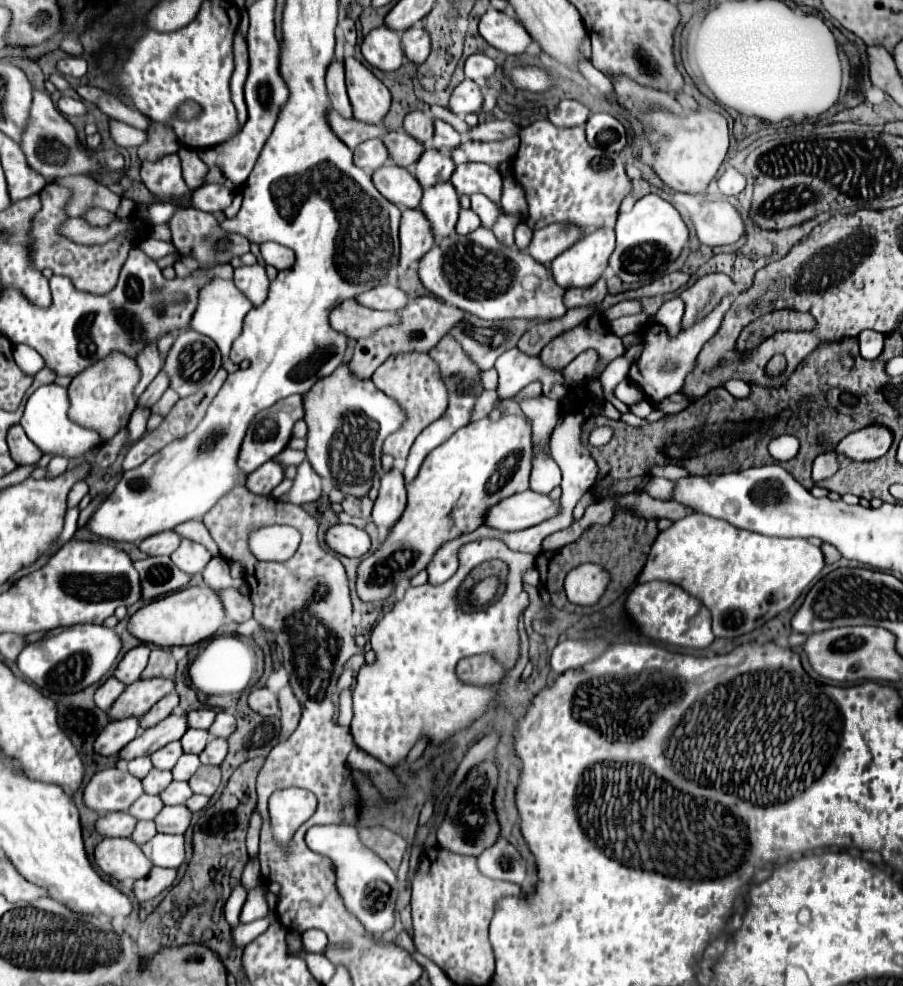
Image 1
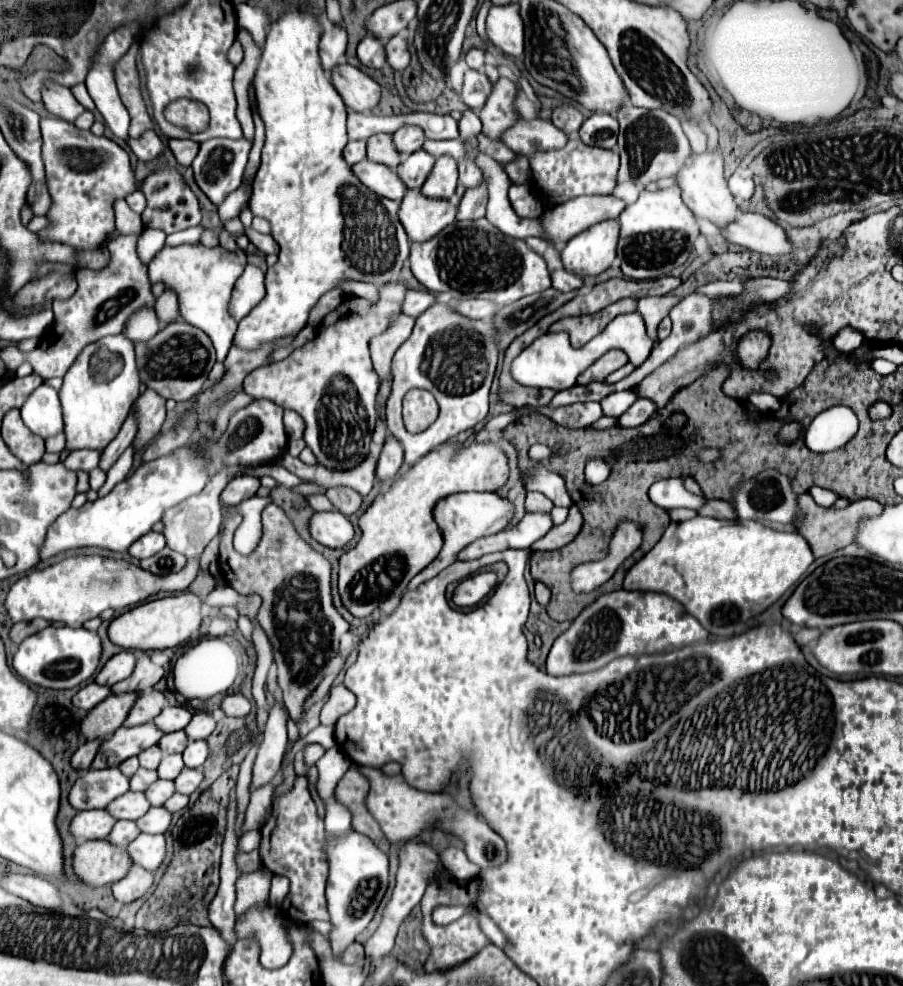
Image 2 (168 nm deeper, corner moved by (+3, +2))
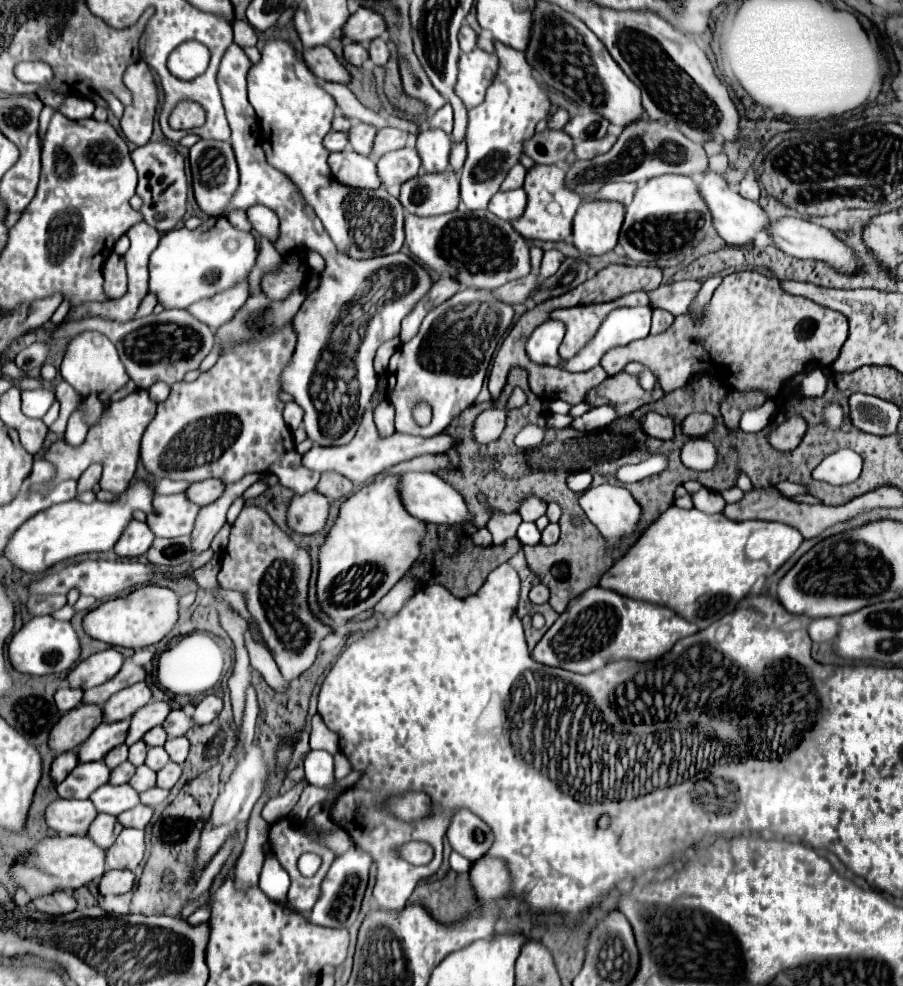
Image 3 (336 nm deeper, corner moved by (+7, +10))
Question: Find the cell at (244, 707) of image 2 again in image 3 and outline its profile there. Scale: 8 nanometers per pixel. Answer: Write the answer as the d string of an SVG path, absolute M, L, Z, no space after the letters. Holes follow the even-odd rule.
M210 694L200 704L196 704L196 708L194 708L194 712L192 712L190 718L192 718L194 724L202 726L202 724L212 722L220 714L220 710L222 710L222 698Z

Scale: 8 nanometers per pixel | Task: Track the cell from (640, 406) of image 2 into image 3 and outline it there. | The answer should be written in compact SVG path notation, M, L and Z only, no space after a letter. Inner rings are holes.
M600 406L600 408L592 408L586 414L574 418L572 424L570 424L570 428L576 428L580 432L582 430L588 432L588 430L596 430L596 428L608 426L614 418L616 418L616 412L610 406Z

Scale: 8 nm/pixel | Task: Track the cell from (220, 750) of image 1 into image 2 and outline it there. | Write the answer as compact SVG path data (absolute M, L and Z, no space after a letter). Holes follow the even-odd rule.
M206 740L190 742L182 756L184 756L184 764L188 768L200 768L204 764L204 760L208 758L208 742Z

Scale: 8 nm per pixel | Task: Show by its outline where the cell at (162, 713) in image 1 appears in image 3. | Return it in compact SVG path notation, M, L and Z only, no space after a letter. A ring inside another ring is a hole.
M138 682L120 690L118 694L110 696L108 702L102 706L104 722L118 722L130 718L138 708L146 706L152 700L152 692L146 682Z

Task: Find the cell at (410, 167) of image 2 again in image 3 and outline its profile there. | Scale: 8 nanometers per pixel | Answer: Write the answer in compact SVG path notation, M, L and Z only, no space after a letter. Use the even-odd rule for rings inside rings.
M402 148L384 154L378 164L378 176L382 180L382 186L394 186L394 184L404 184L406 180L414 178L420 168L420 156L414 148Z

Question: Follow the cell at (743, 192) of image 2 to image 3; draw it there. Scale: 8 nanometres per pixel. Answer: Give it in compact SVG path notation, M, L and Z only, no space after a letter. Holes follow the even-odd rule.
M746 176L746 178L740 182L738 192L740 192L740 196L744 196L744 198L748 198L748 200L754 200L754 202L760 198L760 186L758 186L756 178L752 178L752 176Z

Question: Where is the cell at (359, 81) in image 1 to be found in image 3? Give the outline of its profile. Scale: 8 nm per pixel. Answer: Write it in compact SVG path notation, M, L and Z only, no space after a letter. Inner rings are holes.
M328 46L306 50L304 62L310 68L310 72L316 74L316 78L322 78L328 82L342 82L342 84L346 84L350 78L346 68L338 62L338 58L334 56L334 52Z

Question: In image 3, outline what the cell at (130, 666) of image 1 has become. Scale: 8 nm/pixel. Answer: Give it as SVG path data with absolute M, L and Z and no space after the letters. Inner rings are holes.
M114 648L96 652L92 656L88 656L86 660L78 662L68 672L68 676L66 676L68 686L80 688L80 690L100 686L118 674L118 670L122 668L122 662L124 662L124 656Z

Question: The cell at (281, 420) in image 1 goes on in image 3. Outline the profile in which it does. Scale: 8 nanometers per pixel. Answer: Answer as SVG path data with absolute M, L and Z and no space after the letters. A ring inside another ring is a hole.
M288 324L280 332L258 344L242 344L238 348L226 350L208 372L198 376L198 380L174 384L170 396L158 404L158 412L142 436L140 460L146 472L154 478L186 482L218 478L224 484L238 482L252 472L276 474L280 484L292 488L296 494L316 490L320 474L304 468L302 456L294 448L290 428L284 424L284 402L278 396L282 392L280 376L282 370L288 366L288 360L292 358L294 344L296 334L292 332L292 324Z

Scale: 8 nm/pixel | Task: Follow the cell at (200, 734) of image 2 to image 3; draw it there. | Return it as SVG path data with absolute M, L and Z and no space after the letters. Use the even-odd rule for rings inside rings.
M174 708L174 710L166 716L162 728L168 732L168 738L184 736L186 730L192 728L192 718L190 718L182 708Z

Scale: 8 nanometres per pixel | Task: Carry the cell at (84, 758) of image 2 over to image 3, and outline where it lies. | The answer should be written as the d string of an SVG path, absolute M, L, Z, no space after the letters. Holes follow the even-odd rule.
M64 752L64 754L58 754L52 762L52 768L50 768L50 778L54 784L60 784L72 770L74 766L78 764L78 758L74 752Z

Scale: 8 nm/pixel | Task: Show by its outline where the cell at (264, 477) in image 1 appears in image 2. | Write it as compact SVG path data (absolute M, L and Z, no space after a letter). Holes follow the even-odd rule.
M238 476L228 484L228 488L224 488L220 500L224 504L240 504L242 500L248 500L248 498L256 496L258 488L260 488L258 478L254 478L254 476Z

